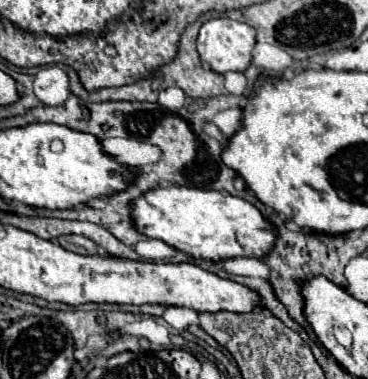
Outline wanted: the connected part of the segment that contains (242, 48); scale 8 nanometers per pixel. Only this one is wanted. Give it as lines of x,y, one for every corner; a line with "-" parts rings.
214,18
202,24
198,54
218,74
244,72
252,62
256,30
230,18

